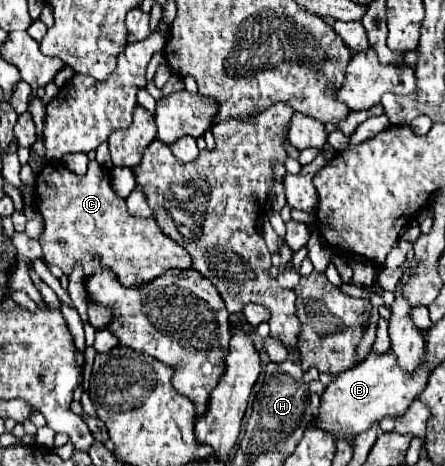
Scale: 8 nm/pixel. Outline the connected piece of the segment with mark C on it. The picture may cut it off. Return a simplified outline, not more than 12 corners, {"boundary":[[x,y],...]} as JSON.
{"boundary":[[98,162],[36,178],[44,260],[142,284],[190,254]]}

